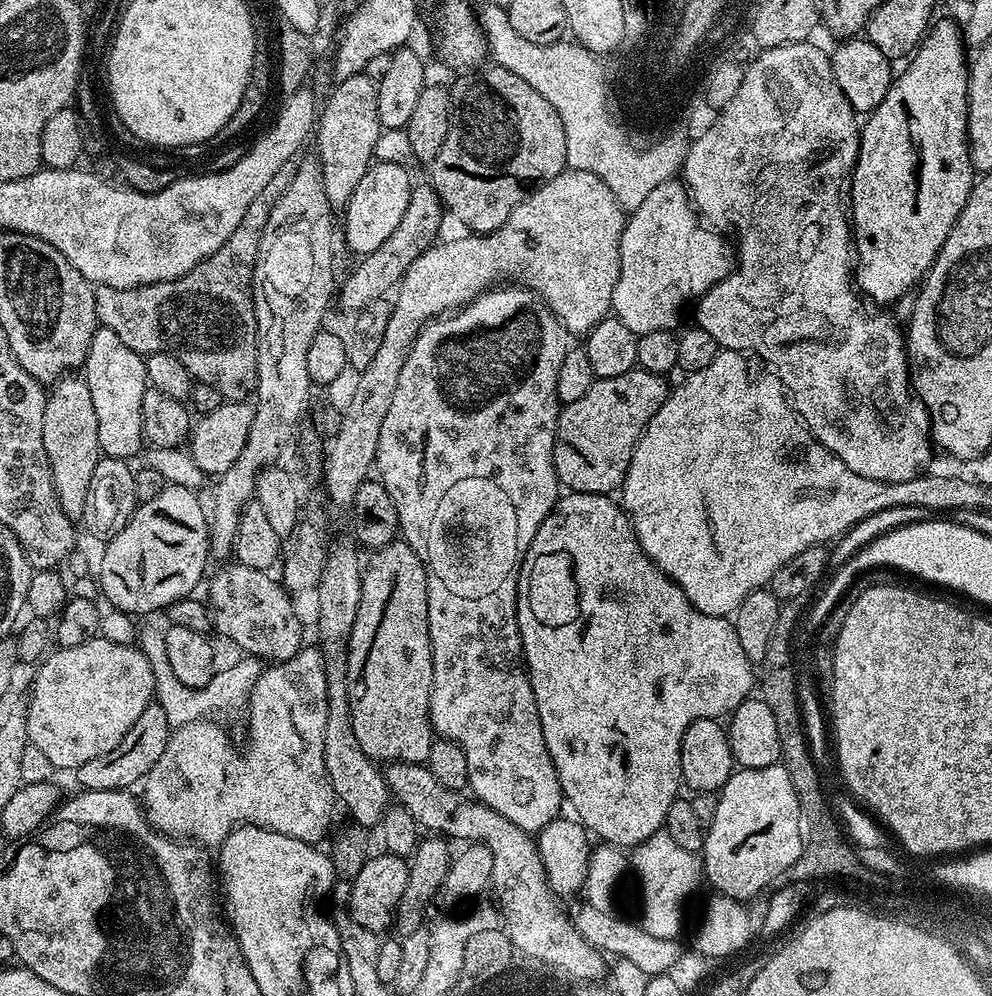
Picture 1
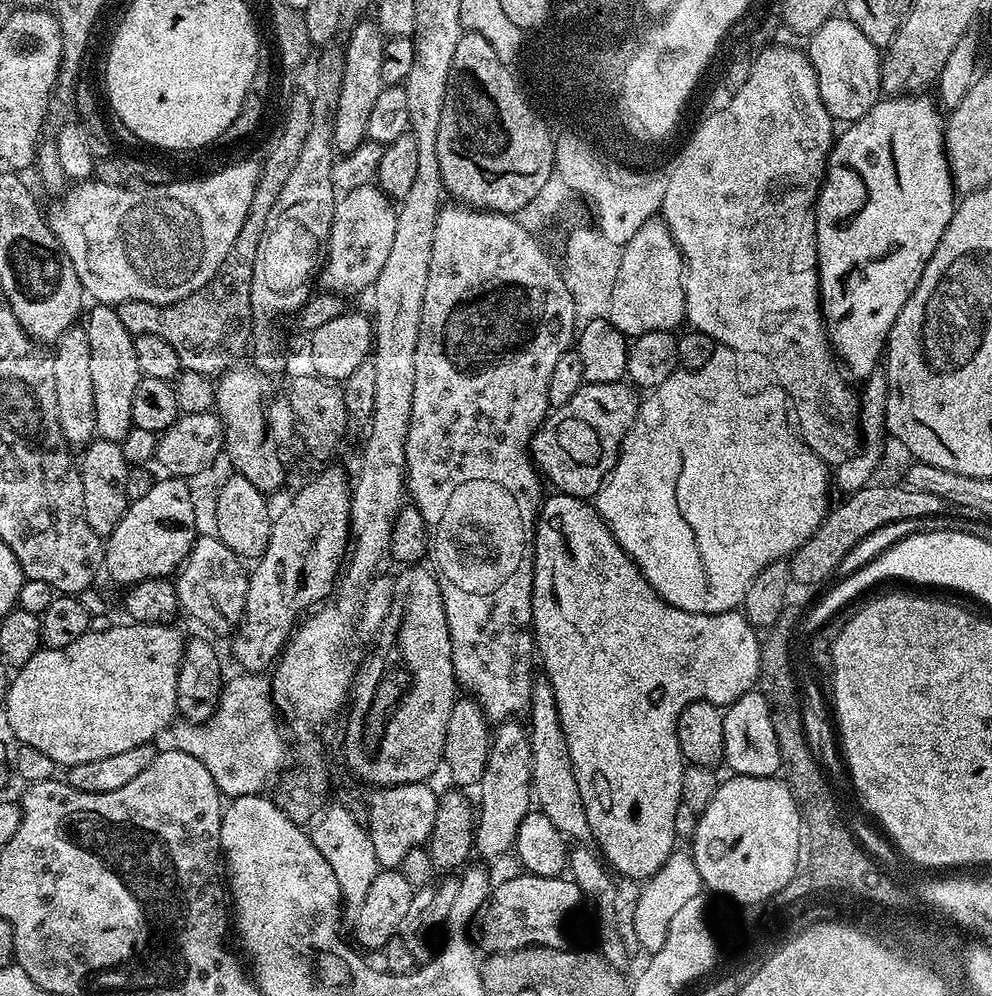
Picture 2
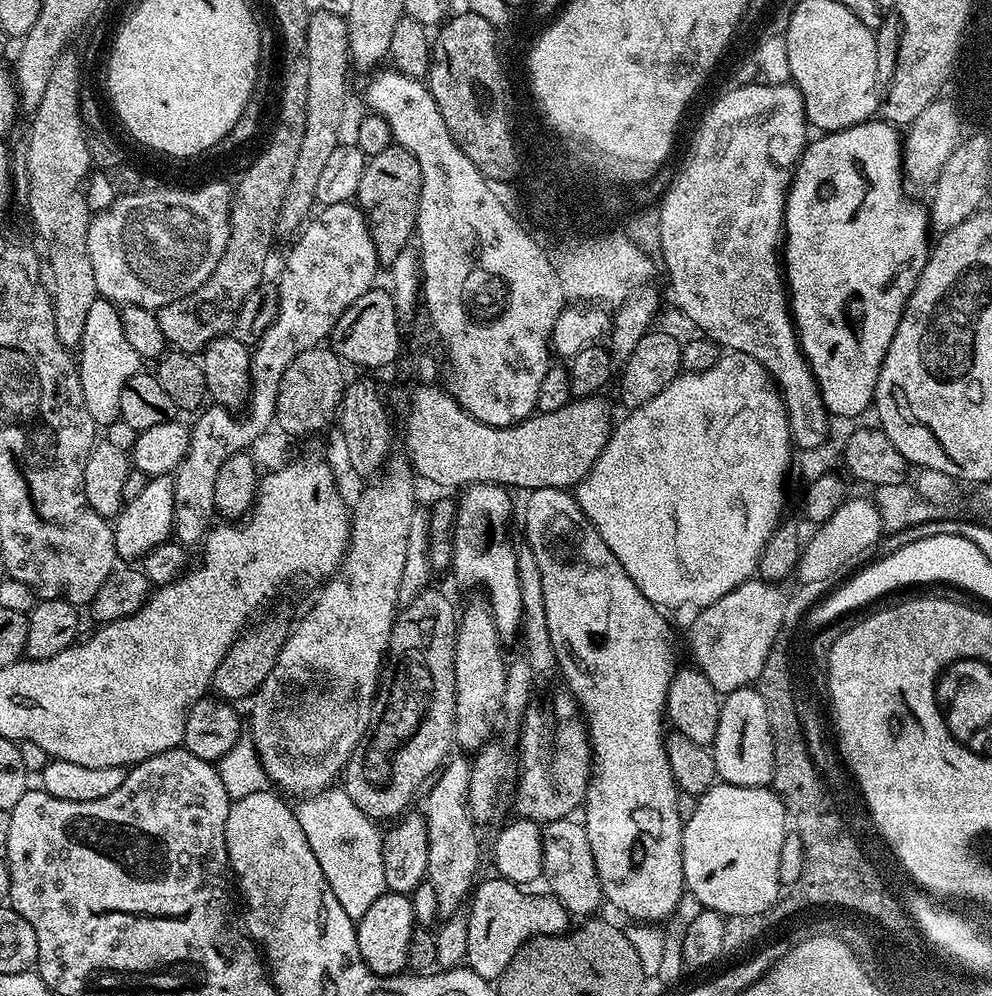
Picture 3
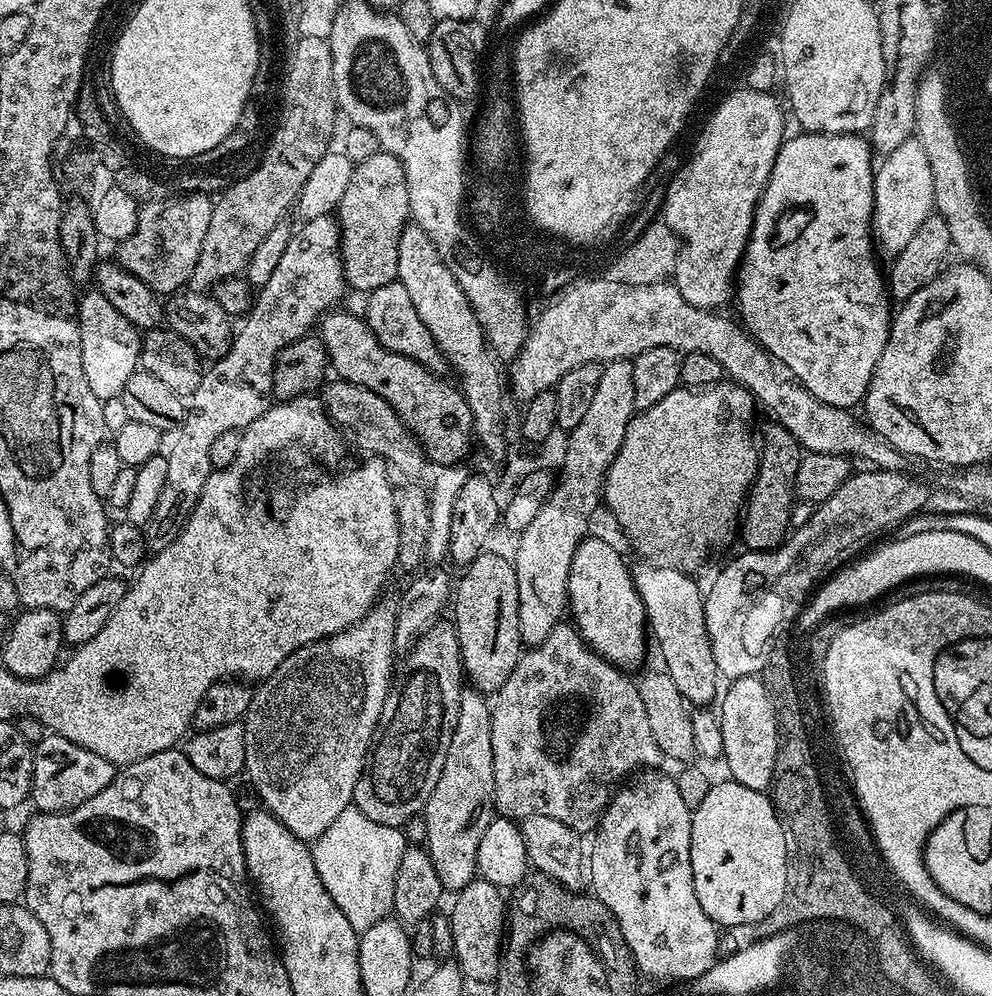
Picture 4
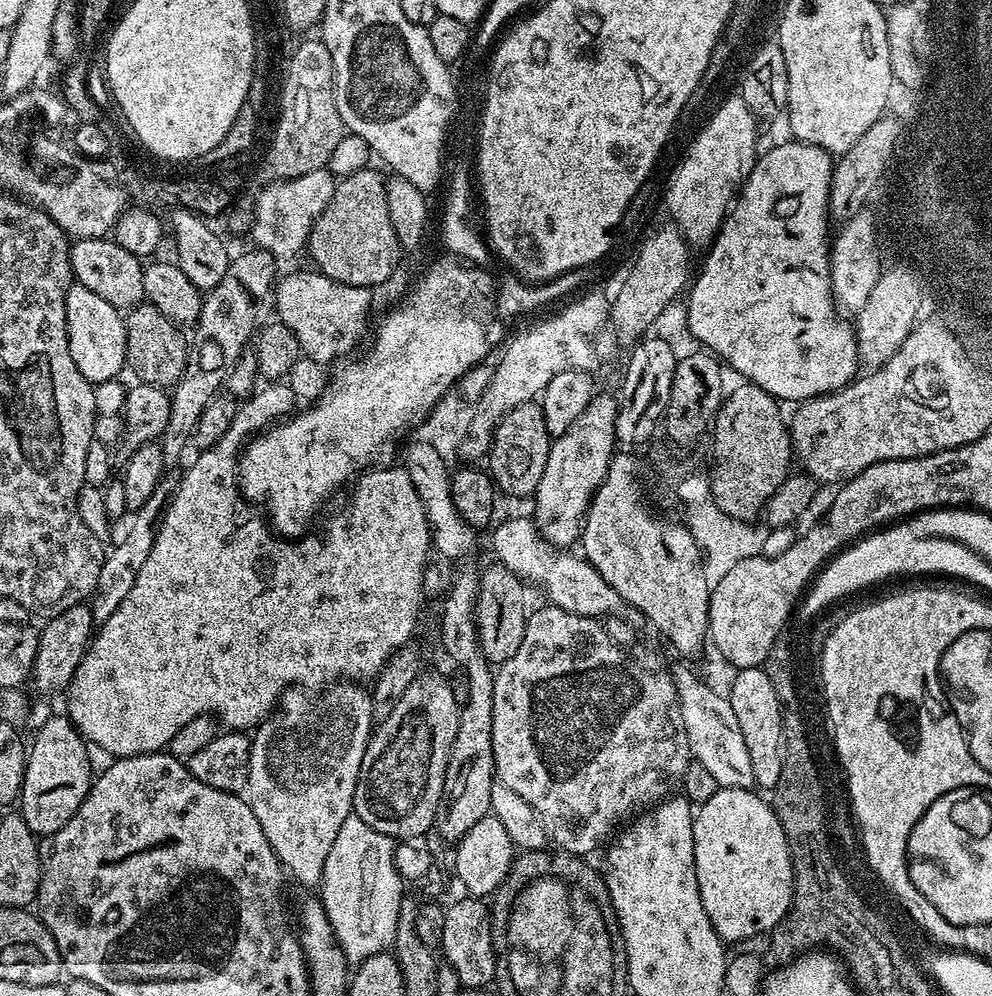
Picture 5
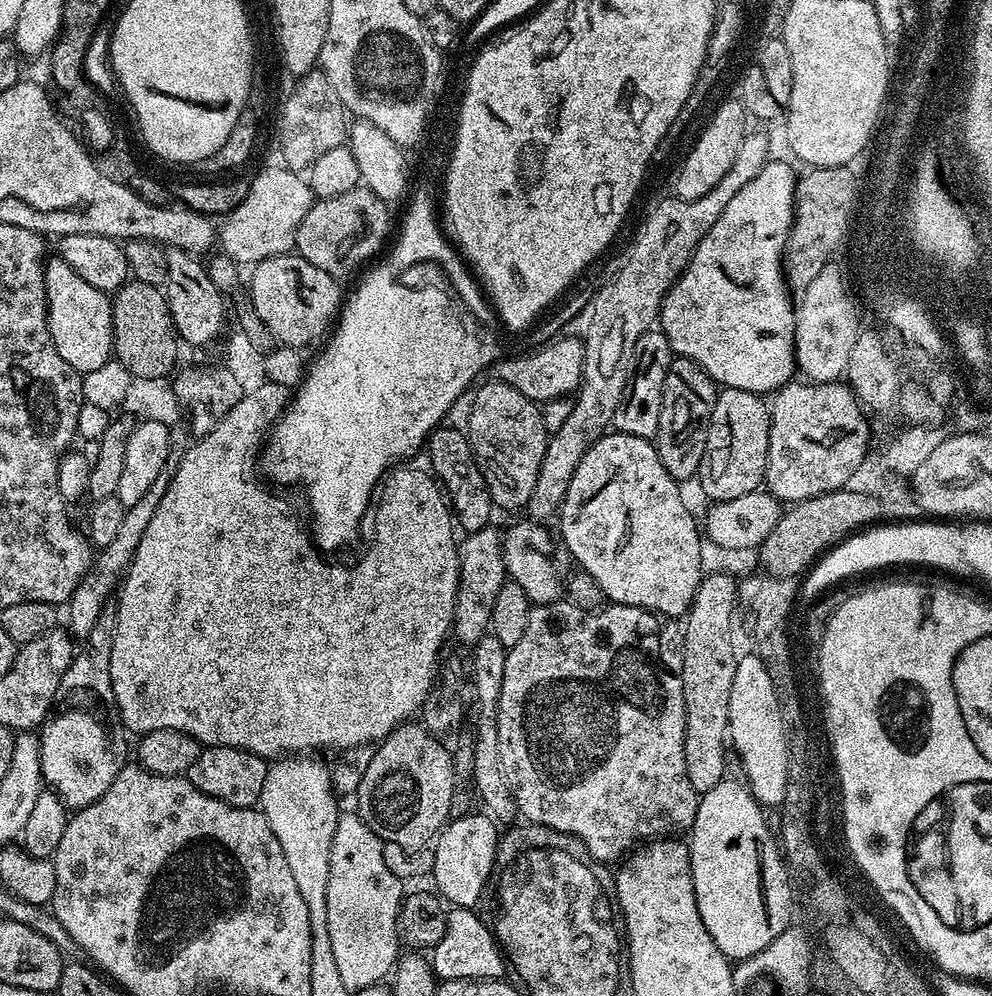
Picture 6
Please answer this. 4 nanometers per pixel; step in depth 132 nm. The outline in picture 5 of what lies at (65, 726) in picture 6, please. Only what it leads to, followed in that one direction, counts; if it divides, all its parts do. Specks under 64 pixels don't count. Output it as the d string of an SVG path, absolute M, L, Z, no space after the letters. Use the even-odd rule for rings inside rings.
M168 478L161 480L160 485L154 490L154 494L150 494L146 506L139 508L131 517L132 525L128 528L128 537L121 544L107 549L102 562L102 570L98 570L98 586L90 600L92 618L97 625L104 624L106 618L110 618L110 614L114 614L114 610L118 610L118 606L122 606L122 602L126 602L126 594L130 590L130 586L134 586L134 578L138 578L138 570L142 570L142 562L146 562L146 554L150 554L150 550L154 546L160 517L163 516L168 501L172 499L174 484L170 480Z

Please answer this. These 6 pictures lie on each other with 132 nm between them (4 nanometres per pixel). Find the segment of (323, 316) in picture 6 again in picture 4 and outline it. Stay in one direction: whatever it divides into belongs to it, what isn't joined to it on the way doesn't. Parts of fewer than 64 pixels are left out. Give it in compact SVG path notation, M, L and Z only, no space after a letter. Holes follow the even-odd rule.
M333 310L323 317L318 324L318 336L323 340L327 352L327 363L335 375L346 382L354 382L358 386L366 386L384 399L396 411L401 422L408 427L417 442L424 448L424 455L436 466L460 464L467 454L468 447L474 444L472 431L472 415L464 402L464 394L455 383L447 384L431 368L426 368L409 357L392 353L379 344L378 338L368 328L364 318L352 312Z

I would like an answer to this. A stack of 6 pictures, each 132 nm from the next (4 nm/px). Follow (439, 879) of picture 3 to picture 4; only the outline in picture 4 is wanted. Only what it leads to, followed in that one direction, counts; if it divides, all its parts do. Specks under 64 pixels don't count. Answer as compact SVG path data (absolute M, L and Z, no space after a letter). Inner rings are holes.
M471 686L465 687L460 693L458 722L454 726L450 746L446 746L446 762L442 762L438 786L434 786L422 813L423 843L446 890L462 889L477 879L478 842L482 842L486 826L490 826L494 819L494 746L490 746L491 725L489 697Z

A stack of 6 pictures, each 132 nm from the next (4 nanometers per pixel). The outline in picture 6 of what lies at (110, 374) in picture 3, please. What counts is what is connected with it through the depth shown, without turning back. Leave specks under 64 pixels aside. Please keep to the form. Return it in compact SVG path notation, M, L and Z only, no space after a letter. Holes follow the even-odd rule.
M59 258L44 266L44 289L48 299L48 329L58 354L78 373L98 370L110 359L112 351L112 301L109 293L94 290L79 274Z

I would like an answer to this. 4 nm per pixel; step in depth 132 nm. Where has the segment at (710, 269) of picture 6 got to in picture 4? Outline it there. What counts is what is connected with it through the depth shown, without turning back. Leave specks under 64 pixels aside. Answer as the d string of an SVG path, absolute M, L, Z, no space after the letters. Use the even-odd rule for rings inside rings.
M804 132L800 136L789 135L778 150L778 158L770 170L770 178L766 182L764 192L754 214L752 232L748 235L748 244L744 248L744 258L734 281L734 304L740 307L739 323L748 335L753 336L757 342L772 355L772 359L784 364L794 374L794 378L814 398L823 404L835 408L855 409L868 393L874 370L878 366L878 358L882 355L882 346L888 341L890 327L890 296L886 291L886 276L876 265L877 249L874 247L872 228L872 187L874 175L874 162L872 164L873 149L869 141L860 134L847 136L827 136L824 132Z

